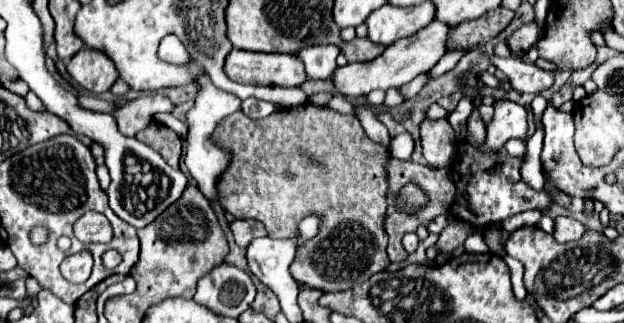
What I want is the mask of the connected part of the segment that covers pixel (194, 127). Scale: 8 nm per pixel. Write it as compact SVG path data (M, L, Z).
M198 77L196 81L198 85L198 97L196 97L196 103L194 107L188 111L188 151L186 151L186 165L190 169L190 175L198 181L198 187L200 191L208 197L208 199L218 199L218 193L216 193L216 177L220 177L220 173L228 167L228 153L224 153L220 147L216 147L212 141L210 141L210 135L214 133L216 125L228 117L230 113L236 113L238 109L241 109L242 101L238 97L232 97L230 93L224 93L220 89L216 89L208 77Z

